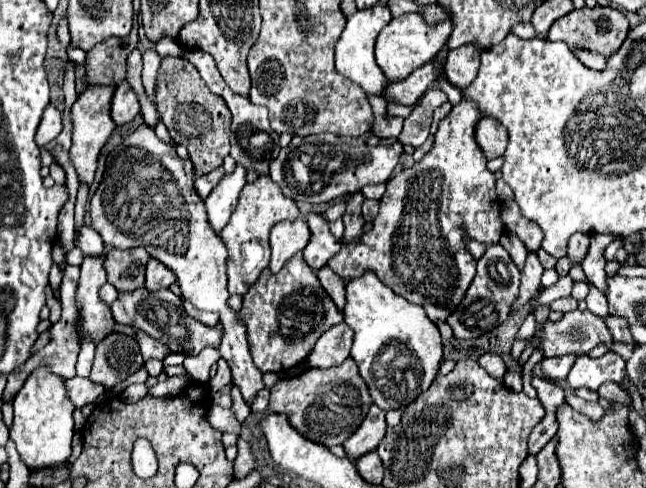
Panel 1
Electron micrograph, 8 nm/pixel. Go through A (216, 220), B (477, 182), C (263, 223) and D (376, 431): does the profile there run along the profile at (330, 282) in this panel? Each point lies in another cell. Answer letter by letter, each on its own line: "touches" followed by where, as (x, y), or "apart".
A: apart
B: touches (336, 272)
C: apart
D: apart

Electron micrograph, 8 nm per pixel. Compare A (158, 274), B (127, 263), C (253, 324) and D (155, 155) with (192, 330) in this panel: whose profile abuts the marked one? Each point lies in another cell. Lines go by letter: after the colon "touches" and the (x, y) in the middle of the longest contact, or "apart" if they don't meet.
A: touches (155, 291)
B: touches (131, 291)
C: apart
D: touches (221, 335)

